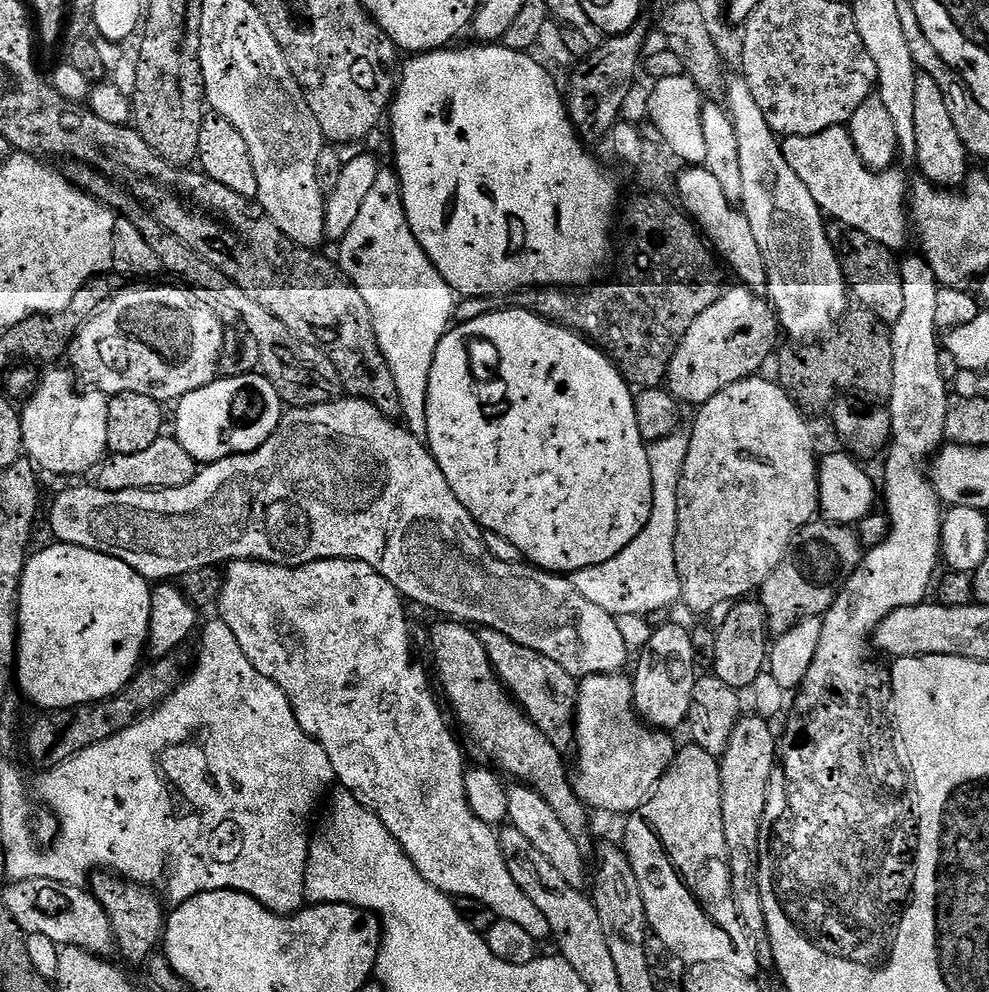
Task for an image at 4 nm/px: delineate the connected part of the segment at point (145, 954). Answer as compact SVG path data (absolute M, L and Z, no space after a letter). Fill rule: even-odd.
M100 870L91 877L90 891L104 910L116 935L117 949L128 960L147 961L157 951L166 927L166 908L160 905L151 887L133 884L107 870Z

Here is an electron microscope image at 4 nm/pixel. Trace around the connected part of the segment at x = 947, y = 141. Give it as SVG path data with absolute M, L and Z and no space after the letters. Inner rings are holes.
M920 74L917 75L914 86L914 131L916 143L915 167L920 167L920 172L925 181L935 184L937 188L956 190L963 185L970 175L968 163L970 157L962 138L958 138L958 130L954 130L954 121L950 119L950 110L946 110L946 100L942 98L942 90L938 90L938 84L934 78Z

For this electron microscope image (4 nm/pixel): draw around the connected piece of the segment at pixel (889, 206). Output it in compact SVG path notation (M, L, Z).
M841 126L822 130L822 134L813 136L785 136L782 140L784 157L790 162L790 170L802 178L806 190L818 202L820 211L825 217L831 218L837 224L845 224L854 230L862 230L862 234L870 234L874 242L882 242L882 246L893 250L900 247L908 240L908 208L904 203L908 200L908 180L897 170L887 172L872 172L858 158L854 150L854 142L850 138L847 127Z

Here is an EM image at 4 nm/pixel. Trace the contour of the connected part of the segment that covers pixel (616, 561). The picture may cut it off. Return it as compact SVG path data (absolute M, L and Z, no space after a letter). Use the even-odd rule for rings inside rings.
M680 430L672 436L648 444L650 482L654 486L650 522L646 522L642 534L638 534L638 538L634 538L634 542L630 542L622 554L610 558L610 562L571 573L574 590L578 590L582 598L594 602L594 606L602 606L602 610L611 616L648 616L680 600L678 566L674 562L674 538L678 534L678 486L682 482L682 466L686 462L687 453L688 436Z

